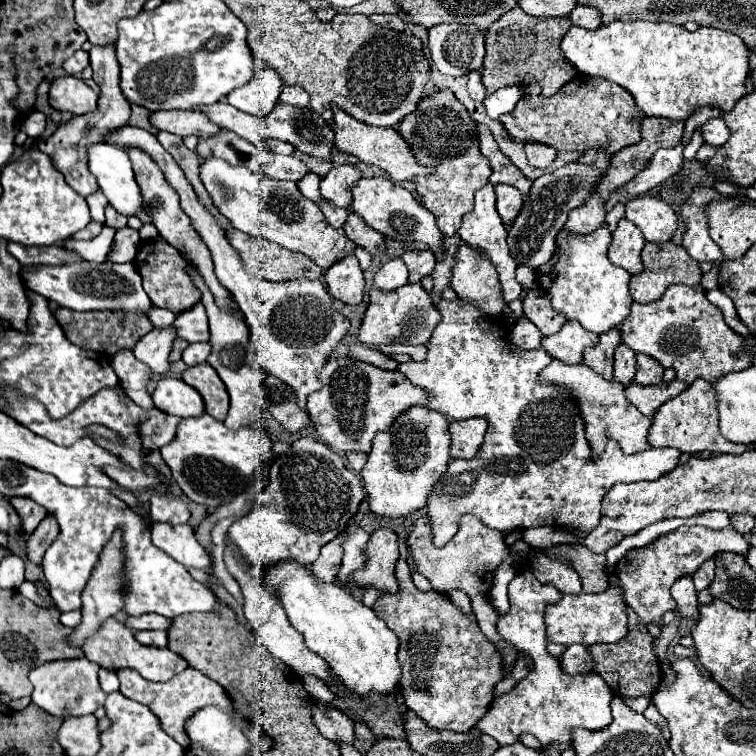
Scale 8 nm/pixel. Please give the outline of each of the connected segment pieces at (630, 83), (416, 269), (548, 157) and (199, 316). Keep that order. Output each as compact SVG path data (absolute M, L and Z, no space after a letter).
M614 21L606 27L600 27L596 31L586 31L586 29L570 29L562 43L560 49L564 57L580 69L580 73L592 75L592 77L602 77L608 81L618 83L624 87L636 101L636 105L652 117L670 117L670 119L686 119L692 111L704 105L714 105L718 109L732 111L738 99L746 95L746 77L750 71L748 65L748 55L750 49L746 43L728 31L714 29L714 27L700 27L698 31L690 33L684 27L670 25L670 23L652 23L652 21Z
M408 251L402 255L402 259L404 259L408 273L410 273L408 283L420 283L420 279L430 275L436 265L432 251Z
M528 143L524 145L524 151L526 151L526 157L530 161L532 167L538 167L538 169L548 169L556 157L556 149L548 147L548 145L536 145L536 143Z
M196 303L192 309L182 311L176 321L174 321L176 329L178 329L178 337L186 339L188 343L200 343L200 341L208 341L210 331L208 331L208 317L206 317L206 309L202 303Z

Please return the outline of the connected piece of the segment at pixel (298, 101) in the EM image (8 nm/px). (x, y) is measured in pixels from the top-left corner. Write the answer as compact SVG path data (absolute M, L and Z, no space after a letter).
M282 87L282 95L280 95L280 103L288 103L294 107L308 107L310 97L304 89L300 87Z

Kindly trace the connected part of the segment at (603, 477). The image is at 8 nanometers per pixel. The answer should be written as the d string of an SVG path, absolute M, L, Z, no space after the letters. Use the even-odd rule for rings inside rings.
M460 297L454 299L454 301L440 299L440 301L436 303L436 309L440 311L442 319L440 319L440 323L436 325L436 329L432 331L432 337L430 337L430 341L428 341L428 355L426 355L426 347L424 347L424 345L380 345L380 347L378 347L378 349L380 349L382 353L386 353L386 355L408 353L414 361L422 361L422 363L402 363L402 365L398 367L398 371L404 373L414 385L418 385L418 387L422 387L422 389L426 389L426 391L430 393L430 395L428 395L428 407L436 409L438 413L442 413L442 415L446 415L446 417L453 420L484 417L484 419L488 421L488 431L486 431L484 443L482 443L480 449L478 449L478 455L476 455L474 459L452 459L450 465L448 465L446 475L434 485L434 493L430 495L430 501L428 501L426 511L428 511L428 515L432 517L432 525L434 525L432 531L434 531L434 543L436 543L436 545L446 545L446 543L452 539L452 535L458 531L456 525L458 525L458 517L460 517L462 513L472 513L472 515L476 515L484 525L488 525L488 527L492 527L492 529L500 532L519 529L519 527L528 529L543 525L552 525L552 527L554 527L554 525L560 525L560 527L572 525L572 527L590 531L590 529L594 529L594 527L598 525L598 521L600 521L600 503L602 503L602 497L608 493L608 489L614 485L614 481L652 481L652 479L658 479L658 477L666 475L666 473L674 470L678 465L681 453L677 449L653 447L648 449L648 451L624 455L622 449L620 449L620 445L618 445L614 439L608 439L606 449L604 449L602 455L592 457L590 445L588 445L588 439L586 439L586 431L584 431L584 419L582 419L582 415L580 415L580 409L578 409L578 405L576 405L576 401L574 401L570 389L564 389L564 387L552 385L552 383L542 383L542 381L538 379L538 373L552 361L552 357L550 357L548 353L544 353L542 349L524 351L524 349L516 347L506 335L500 335L500 327L502 327L502 325L500 325L496 319L486 317L478 307L470 305L470 301L464 301L464 299L460 299ZM482 319L488 319L488 321L492 323L492 327L490 327L488 331L480 329L478 323L480 323Z

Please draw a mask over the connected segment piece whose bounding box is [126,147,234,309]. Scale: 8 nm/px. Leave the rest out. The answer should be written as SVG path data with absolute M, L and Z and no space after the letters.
M132 147L132 149L126 149L130 161L132 161L132 167L134 167L134 173L136 173L136 181L138 181L138 187L142 191L142 197L144 197L144 209L146 213L152 217L156 229L160 231L160 237L166 239L170 245L174 245L198 271L200 275L204 277L206 285L210 287L212 295L216 297L216 303L224 309L230 309L232 307L232 295L218 283L216 275L214 275L214 263L212 263L212 257L210 257L210 251L208 247L204 245L202 237L196 233L196 229L192 229L192 223L188 221L188 215L180 209L180 201L176 197L176 191L168 185L168 181L164 179L164 173L162 169L152 161L152 157L148 157L146 153L140 153L140 149Z

